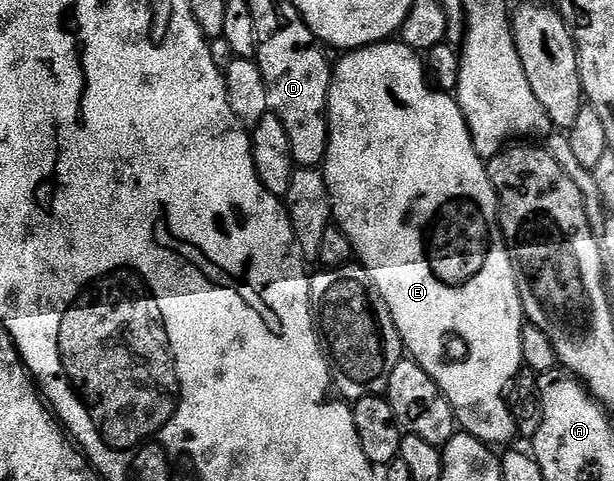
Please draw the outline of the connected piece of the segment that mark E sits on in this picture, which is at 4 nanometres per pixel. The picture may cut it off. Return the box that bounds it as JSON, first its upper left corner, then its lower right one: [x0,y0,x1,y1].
[321,42,525,446]

